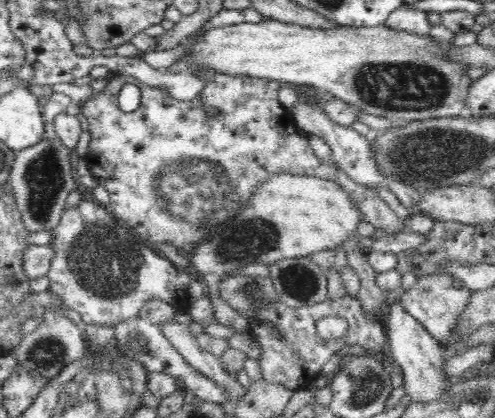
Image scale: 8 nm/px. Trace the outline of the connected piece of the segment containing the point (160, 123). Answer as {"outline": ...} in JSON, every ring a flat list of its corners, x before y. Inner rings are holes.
{"outline":[[195,71,193,72,197,78,205,80,205,87,201,89,201,93,190,99,189,101,179,100,169,96,167,90,162,87,151,87,152,91,143,91,140,94,140,107,132,112,125,112,121,110,119,104,117,104,117,97,119,97,120,89,125,83,134,83,139,85,143,89,143,85,137,81,137,78,129,75,117,75,113,77,111,81,105,83,102,92,92,93,86,103,81,107,82,113,88,119,88,130,90,131,91,140,89,142,88,152,83,159,87,161,87,165,91,171,91,182,93,184,102,184,105,186,110,195,110,205,108,210,113,214,123,225,131,229,144,243,149,244,155,250,159,242,171,243,175,246,177,253,180,256,187,257,194,248,197,242,200,242,203,238,209,237,211,229,215,224,222,224,223,221,232,218,245,204,247,200,250,200,251,194,257,189,259,184,262,184,268,177,278,173,291,173,298,176,315,176,321,179,334,181,338,183,346,192,347,195,354,201,356,209,358,209,364,221,371,223,377,229,378,234,393,233,405,233,409,230,408,227,403,224,403,220,398,216,385,200,381,199,381,196,375,192,375,190,363,187,358,183,355,183,348,175,347,172,339,169,335,164,325,164,317,158,315,152,308,147,308,141,302,130,296,127,294,117,289,109,283,107,277,99,279,89,279,81,273,81,269,79,259,79,255,77,249,77,248,75,223,75,216,71],[211,108,215,108,217,117,212,117,208,111]]}

